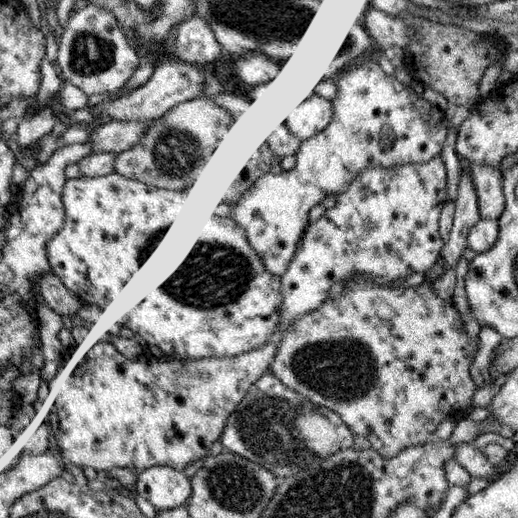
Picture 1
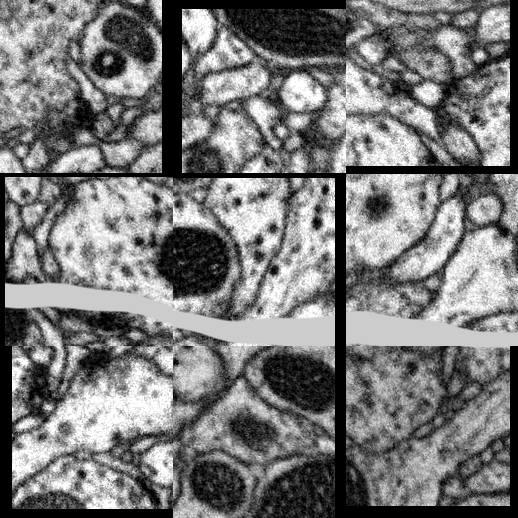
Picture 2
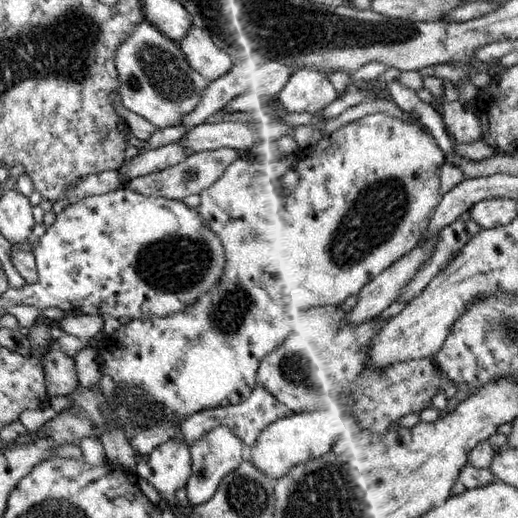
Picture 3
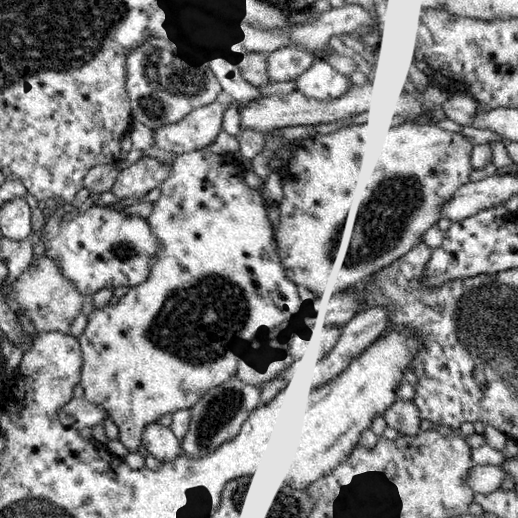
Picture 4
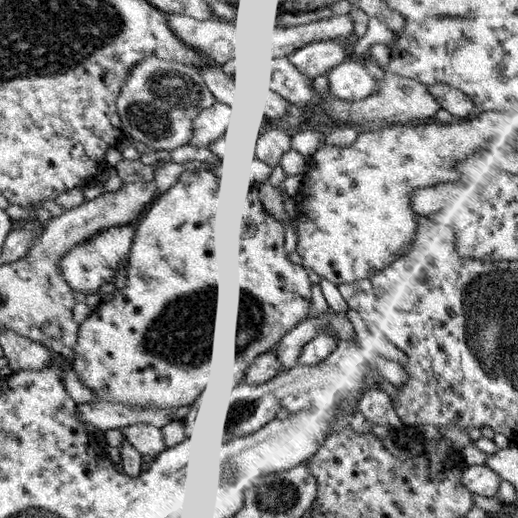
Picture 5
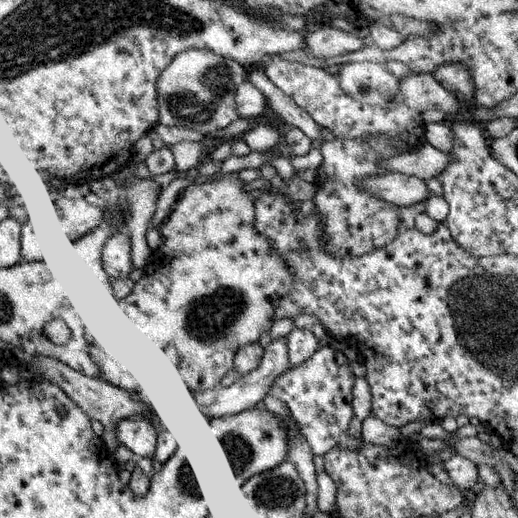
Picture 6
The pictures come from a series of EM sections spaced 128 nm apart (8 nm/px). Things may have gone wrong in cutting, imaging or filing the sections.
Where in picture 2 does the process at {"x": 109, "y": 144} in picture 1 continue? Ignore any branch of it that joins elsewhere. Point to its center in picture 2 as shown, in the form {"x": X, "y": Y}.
{"x": 151, "y": 128}

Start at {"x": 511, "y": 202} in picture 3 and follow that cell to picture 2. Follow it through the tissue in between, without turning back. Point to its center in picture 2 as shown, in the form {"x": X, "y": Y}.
{"x": 482, "y": 209}

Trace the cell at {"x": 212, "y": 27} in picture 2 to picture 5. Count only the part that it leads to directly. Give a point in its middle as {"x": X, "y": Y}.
{"x": 223, "y": 90}

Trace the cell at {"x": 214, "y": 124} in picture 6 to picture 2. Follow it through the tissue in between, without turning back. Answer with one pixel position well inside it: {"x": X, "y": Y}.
{"x": 122, "y": 53}

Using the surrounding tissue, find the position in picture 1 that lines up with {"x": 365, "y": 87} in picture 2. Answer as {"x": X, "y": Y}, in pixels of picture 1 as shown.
{"x": 396, "y": 113}

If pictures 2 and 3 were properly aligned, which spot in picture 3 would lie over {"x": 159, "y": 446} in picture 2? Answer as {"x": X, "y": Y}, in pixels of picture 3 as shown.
{"x": 163, "y": 456}

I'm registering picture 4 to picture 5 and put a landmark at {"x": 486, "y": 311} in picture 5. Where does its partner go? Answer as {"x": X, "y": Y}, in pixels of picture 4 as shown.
{"x": 472, "y": 317}

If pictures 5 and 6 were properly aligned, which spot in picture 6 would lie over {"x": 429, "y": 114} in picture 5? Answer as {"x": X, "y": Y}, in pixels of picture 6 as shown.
{"x": 429, "y": 110}

